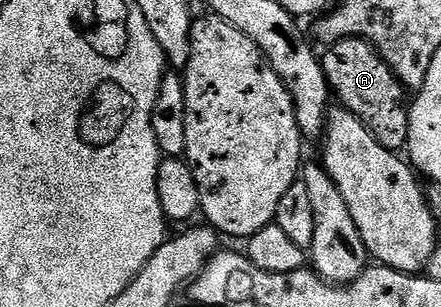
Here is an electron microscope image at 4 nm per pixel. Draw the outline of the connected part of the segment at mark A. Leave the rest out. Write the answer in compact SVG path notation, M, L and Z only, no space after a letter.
M342 39L330 44L321 58L331 94L343 102L340 103L342 110L356 115L385 149L402 152L409 137L409 99L403 84L378 49L367 39Z

